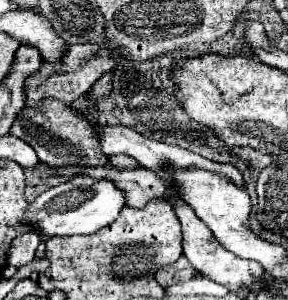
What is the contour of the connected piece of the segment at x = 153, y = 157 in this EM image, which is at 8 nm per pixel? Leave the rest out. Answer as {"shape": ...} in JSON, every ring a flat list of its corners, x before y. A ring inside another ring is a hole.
{"shape":[[84,118,84,120,86,120,86,122,92,126,92,130,96,132,96,136,98,136,98,140,100,140,100,146,102,146,102,152,104,152,106,156,126,154,126,156,134,158,140,166,150,168,150,170,156,170,158,164,162,164,162,160,170,160,170,164,178,164,180,168,186,168,186,164,194,164,194,166,198,166,198,168,206,168,206,170,212,170,212,172,222,172,222,174,230,176,230,180,234,180,236,184,244,184,242,174,240,174,234,166,230,166,230,164,218,164,218,162,212,162,212,160,208,160,208,158,204,158,204,156,198,156,198,154,194,154,194,152,182,150,182,148,178,148,178,146,170,146,170,144,156,142,156,140,152,140,152,138,148,138,148,136,136,132,134,128,128,128,128,126,120,126,120,124,100,126,96,118]]}

